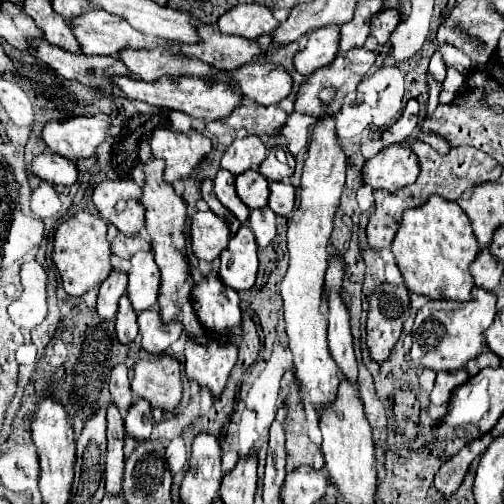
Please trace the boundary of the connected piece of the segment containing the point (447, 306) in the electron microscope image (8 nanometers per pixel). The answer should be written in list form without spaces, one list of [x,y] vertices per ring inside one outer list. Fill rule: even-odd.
[[[473,286],[471,300],[455,302],[455,300],[431,300],[427,302],[415,316],[413,324],[413,346],[411,358],[417,368],[433,368],[437,372],[435,388],[431,392],[431,404],[447,404],[457,386],[469,380],[467,370],[463,368],[471,358],[477,358],[485,350],[485,330],[491,326],[497,308],[497,296],[489,290]],[[455,370],[455,372],[441,372]]]

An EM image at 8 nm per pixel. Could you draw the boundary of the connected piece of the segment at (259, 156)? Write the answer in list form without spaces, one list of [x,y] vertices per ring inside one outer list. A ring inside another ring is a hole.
[[[247,136],[243,140],[235,140],[221,158],[221,168],[231,174],[241,174],[245,170],[257,170],[259,164],[267,158],[267,148],[257,136]]]

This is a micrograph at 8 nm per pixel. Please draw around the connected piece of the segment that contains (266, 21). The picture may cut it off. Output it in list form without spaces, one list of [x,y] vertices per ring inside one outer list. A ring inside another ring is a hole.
[[[241,4],[233,10],[225,12],[219,22],[219,30],[223,34],[235,34],[243,38],[259,38],[261,34],[267,34],[279,26],[279,22],[273,18],[267,6],[261,4]]]

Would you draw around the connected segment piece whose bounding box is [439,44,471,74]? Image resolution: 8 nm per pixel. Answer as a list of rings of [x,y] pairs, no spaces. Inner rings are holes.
[[[443,44],[439,50],[441,50],[441,54],[443,54],[443,58],[445,58],[445,64],[447,64],[447,66],[453,66],[453,68],[455,68],[455,70],[459,70],[461,74],[469,72],[471,62],[469,62],[467,54],[463,54],[461,50],[455,50],[455,46],[451,46],[451,44]]]

